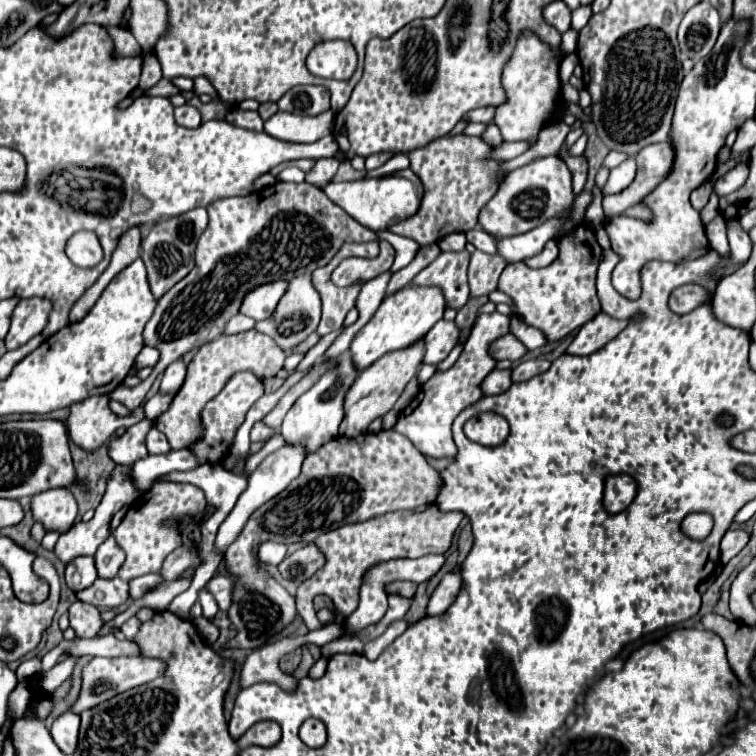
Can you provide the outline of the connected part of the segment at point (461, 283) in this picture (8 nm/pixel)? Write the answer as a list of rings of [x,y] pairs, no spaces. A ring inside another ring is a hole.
[[[442,252],[432,264],[428,264],[412,282],[418,286],[440,286],[446,296],[446,306],[460,310],[468,296],[468,262],[470,254],[462,252]]]

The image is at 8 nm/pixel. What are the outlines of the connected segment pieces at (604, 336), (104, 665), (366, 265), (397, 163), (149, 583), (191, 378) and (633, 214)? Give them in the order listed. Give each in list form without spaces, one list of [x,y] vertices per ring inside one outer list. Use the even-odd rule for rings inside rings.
[[[600,312],[596,318],[592,318],[590,322],[586,322],[580,328],[578,336],[566,348],[566,354],[588,356],[588,354],[600,350],[602,346],[606,346],[624,328],[626,328],[626,320],[616,320],[616,318]]]
[[[124,656],[124,658],[92,658],[84,668],[82,668],[82,688],[80,688],[80,696],[78,700],[72,704],[70,712],[80,714],[88,708],[94,708],[130,688],[142,686],[150,680],[154,680],[156,676],[160,676],[160,672],[164,672],[164,666],[160,666],[158,660],[152,658],[142,658],[142,656]]]
[[[380,240],[380,254],[378,258],[372,260],[358,260],[358,258],[348,258],[344,260],[332,274],[332,282],[338,284],[340,288],[352,286],[356,282],[368,282],[382,272],[388,272],[394,262],[394,248],[390,242]]]
[[[398,154],[398,156],[392,156],[384,166],[368,171],[368,176],[388,176],[388,174],[394,174],[398,170],[406,170],[408,164],[410,164],[408,156],[406,154]]]
[[[144,574],[144,576],[138,576],[136,580],[130,582],[130,598],[132,598],[132,600],[142,598],[142,596],[144,596],[146,592],[150,592],[160,580],[162,580],[160,574]]]
[[[248,330],[236,336],[220,336],[208,344],[204,344],[192,358],[192,362],[188,364],[188,374],[186,380],[180,388],[180,392],[176,394],[174,402],[170,404],[170,408],[154,420],[154,426],[166,434],[172,450],[180,450],[186,448],[192,440],[200,438],[200,412],[206,406],[206,402],[210,402],[228,382],[228,376],[232,372],[238,370],[256,370],[258,376],[262,378],[272,378],[276,376],[282,366],[284,366],[284,358],[288,354],[284,350],[280,350],[280,346],[276,346],[276,342],[272,338],[268,338],[266,334],[260,334],[256,330]]]
[[[636,204],[632,208],[628,208],[626,212],[622,212],[622,216],[630,216],[630,218],[640,218],[640,220],[652,220],[652,212],[646,204]]]

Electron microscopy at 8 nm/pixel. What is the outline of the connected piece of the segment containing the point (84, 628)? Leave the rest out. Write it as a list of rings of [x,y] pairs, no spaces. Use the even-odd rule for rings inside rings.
[[[74,602],[70,606],[70,626],[74,628],[78,638],[94,638],[100,634],[104,622],[100,618],[100,610],[96,606]]]

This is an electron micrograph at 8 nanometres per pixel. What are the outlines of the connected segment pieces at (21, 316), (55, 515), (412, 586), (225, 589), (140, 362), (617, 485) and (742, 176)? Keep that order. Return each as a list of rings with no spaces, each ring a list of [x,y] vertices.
[[[30,298],[30,300],[18,302],[12,314],[10,332],[6,334],[6,348],[8,350],[20,348],[32,336],[40,334],[48,322],[48,312],[50,312],[48,300]]]
[[[54,488],[32,496],[30,508],[36,522],[42,522],[46,530],[58,530],[60,534],[72,528],[78,514],[76,500],[68,488]]]
[[[398,581],[390,583],[386,587],[387,594],[399,594],[407,598],[414,597],[417,590],[417,584],[410,581]]]
[[[214,576],[208,584],[206,584],[206,590],[214,596],[216,604],[220,610],[228,610],[228,604],[230,604],[230,596],[232,596],[232,580],[226,578],[226,576]]]
[[[146,346],[146,348],[136,356],[134,368],[140,370],[146,367],[154,367],[157,364],[159,357],[160,353],[156,348],[148,348],[148,346]]]
[[[610,476],[604,490],[604,510],[618,514],[628,508],[636,496],[636,482],[630,476]]]
[[[736,166],[714,184],[714,192],[718,196],[726,196],[726,194],[742,188],[746,178],[748,178],[748,166]]]

